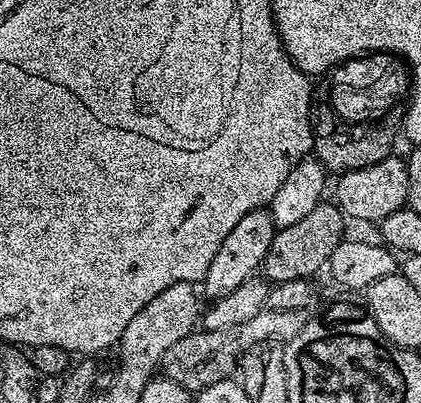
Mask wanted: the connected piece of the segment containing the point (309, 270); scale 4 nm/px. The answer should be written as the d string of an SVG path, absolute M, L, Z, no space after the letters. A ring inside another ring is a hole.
M322 203L311 211L311 215L307 215L307 219L299 219L299 223L291 223L291 227L277 229L265 256L264 276L273 283L313 279L320 269L322 272L328 266L335 247L339 247L346 236L345 224L347 218L336 204Z

